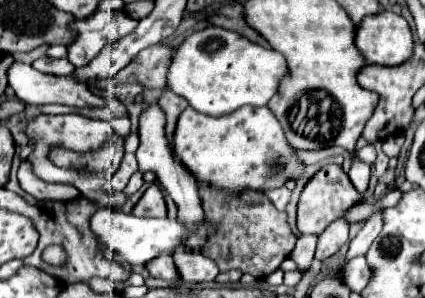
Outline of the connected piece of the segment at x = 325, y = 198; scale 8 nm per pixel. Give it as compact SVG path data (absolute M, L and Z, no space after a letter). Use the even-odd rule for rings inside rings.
M326 164L322 166L304 186L300 200L298 200L298 212L296 212L296 228L300 234L322 234L334 220L342 218L342 214L360 200L356 188L352 186L348 174L338 164Z

